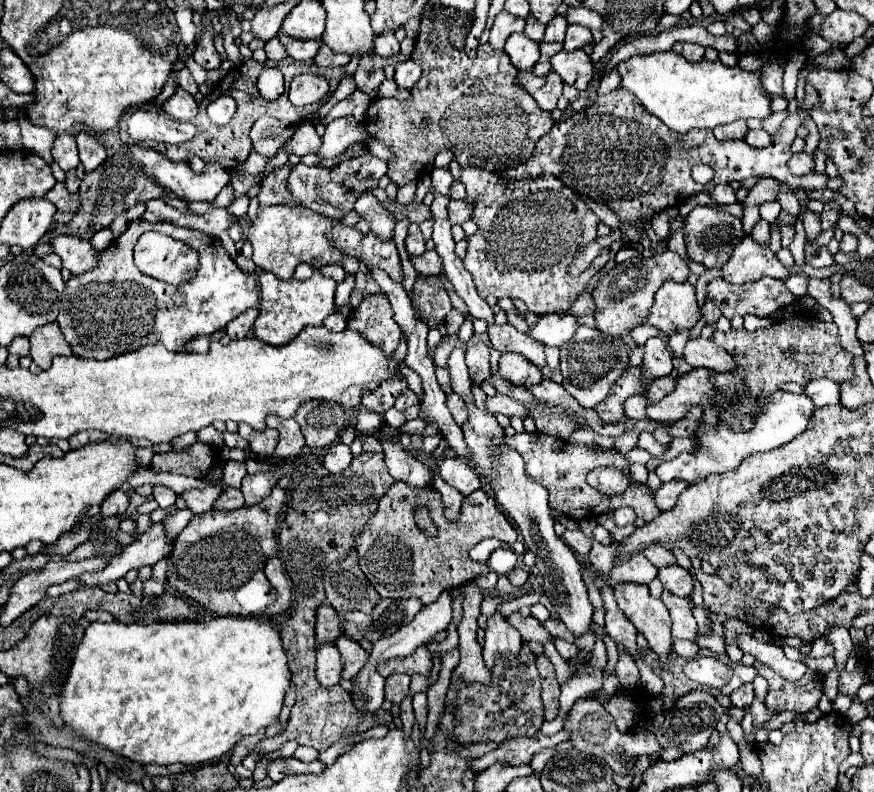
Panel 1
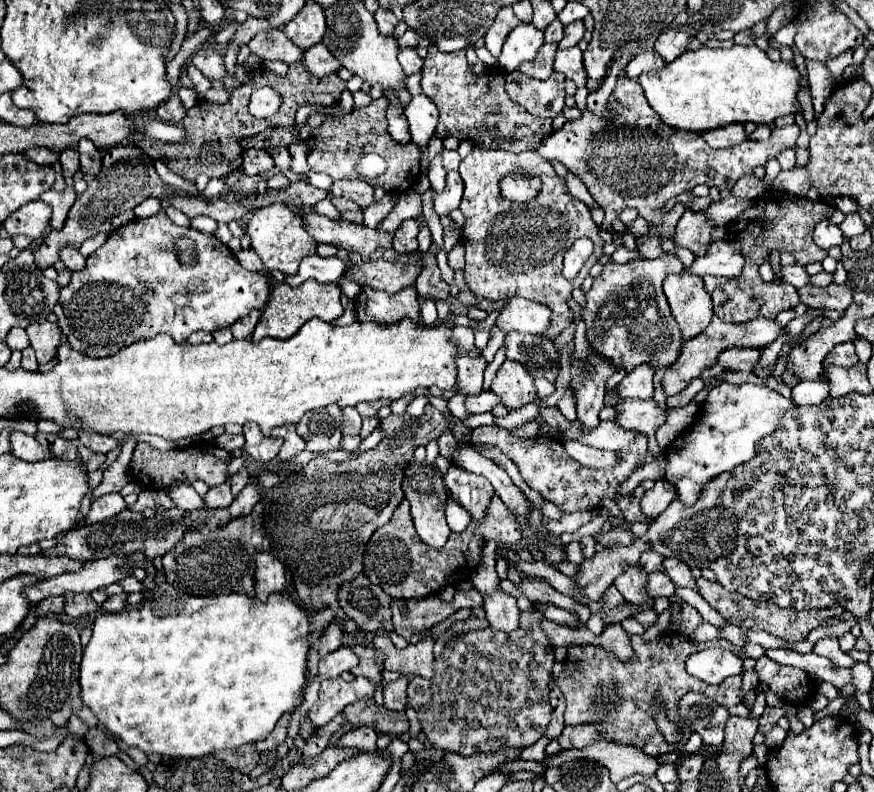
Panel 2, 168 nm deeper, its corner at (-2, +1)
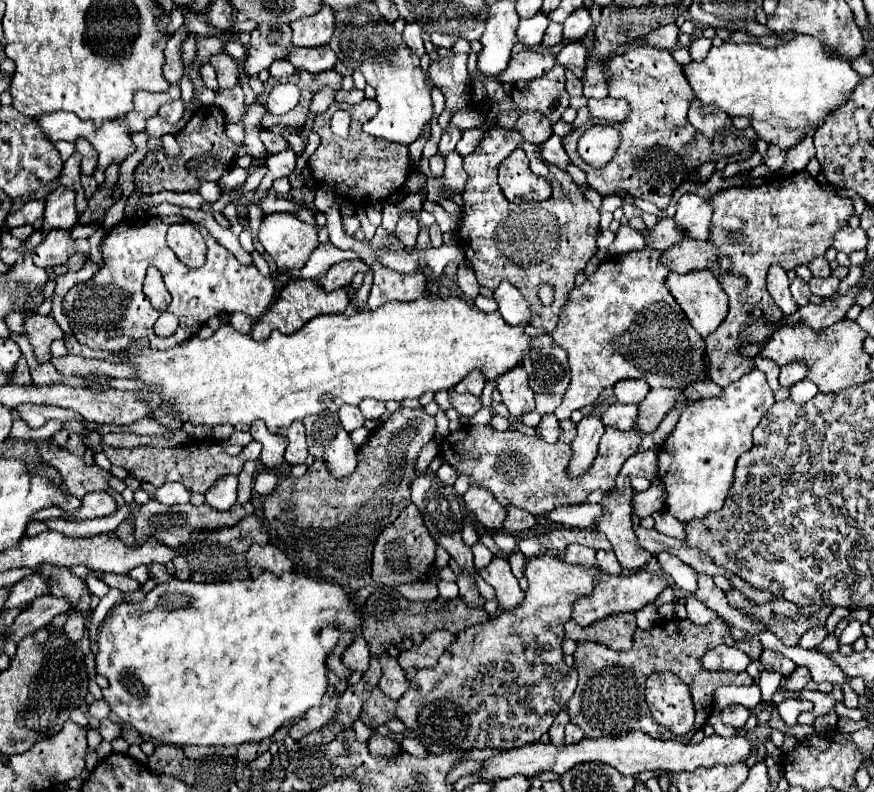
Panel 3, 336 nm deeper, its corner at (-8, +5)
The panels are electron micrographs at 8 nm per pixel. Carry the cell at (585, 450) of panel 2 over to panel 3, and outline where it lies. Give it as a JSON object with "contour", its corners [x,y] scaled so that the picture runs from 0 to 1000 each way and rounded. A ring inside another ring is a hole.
{"contour":[[[622,523],[618,535],[613,538],[616,543],[616,551],[625,558],[638,558],[638,551],[641,551],[641,538],[638,538],[638,528],[632,525],[632,523]]]}

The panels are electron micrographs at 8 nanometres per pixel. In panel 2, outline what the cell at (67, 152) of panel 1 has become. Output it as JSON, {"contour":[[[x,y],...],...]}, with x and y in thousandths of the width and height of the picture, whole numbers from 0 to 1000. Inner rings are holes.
{"contour":[[[73,189],[69,194],[69,207],[73,215],[76,225],[82,225],[82,220],[92,212],[92,202],[89,202],[89,189]]]}

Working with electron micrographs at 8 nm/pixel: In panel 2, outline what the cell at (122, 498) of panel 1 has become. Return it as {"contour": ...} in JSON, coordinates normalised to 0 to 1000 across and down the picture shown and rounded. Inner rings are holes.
{"contour":[[[121,624],[121,626],[114,626],[112,631],[105,634],[105,641],[96,657],[98,657],[98,662],[117,659],[121,654],[128,654],[130,649],[137,649],[140,644],[144,644],[142,629],[137,624]]]}

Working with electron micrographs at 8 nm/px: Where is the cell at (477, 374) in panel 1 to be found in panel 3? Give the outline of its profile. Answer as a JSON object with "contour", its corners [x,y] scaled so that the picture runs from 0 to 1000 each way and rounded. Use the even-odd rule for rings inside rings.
{"contour":[[[545,467],[545,470],[540,470],[540,472],[535,472],[529,482],[524,482],[522,487],[519,487],[519,492],[522,495],[526,495],[526,497],[542,497],[542,500],[549,500],[551,497],[551,490],[554,490],[554,475],[549,475],[549,470]]]}

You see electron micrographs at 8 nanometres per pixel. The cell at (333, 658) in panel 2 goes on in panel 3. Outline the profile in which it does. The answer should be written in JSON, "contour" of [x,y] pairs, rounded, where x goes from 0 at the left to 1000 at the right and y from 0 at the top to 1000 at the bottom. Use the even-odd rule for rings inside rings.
{"contour":[[[407,803],[403,816],[394,823],[391,836],[405,848],[419,848],[421,846],[423,821],[421,821],[421,813],[419,813],[419,808],[414,803]]]}

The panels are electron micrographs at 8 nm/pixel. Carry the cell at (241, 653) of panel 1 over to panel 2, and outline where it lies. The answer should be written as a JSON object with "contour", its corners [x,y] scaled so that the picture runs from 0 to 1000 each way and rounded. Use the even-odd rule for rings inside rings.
{"contour":[[[188,735],[178,740],[176,747],[169,750],[167,758],[158,768],[146,765],[135,775],[112,773],[108,790],[105,790],[105,806],[94,826],[92,881],[108,899],[117,919],[121,919],[128,929],[137,932],[146,942],[160,944],[165,952],[183,952],[183,955],[197,955],[197,957],[229,957],[229,955],[238,955],[249,947],[272,944],[277,939],[295,937],[304,932],[314,922],[316,912],[320,909],[325,899],[334,899],[346,889],[355,795],[357,793],[355,793],[355,783],[350,780],[350,773],[339,760],[334,760],[332,755],[323,750],[311,750],[302,763],[295,755],[281,755],[281,750],[279,753],[256,750],[256,753],[243,753],[243,755],[220,755]]]}

